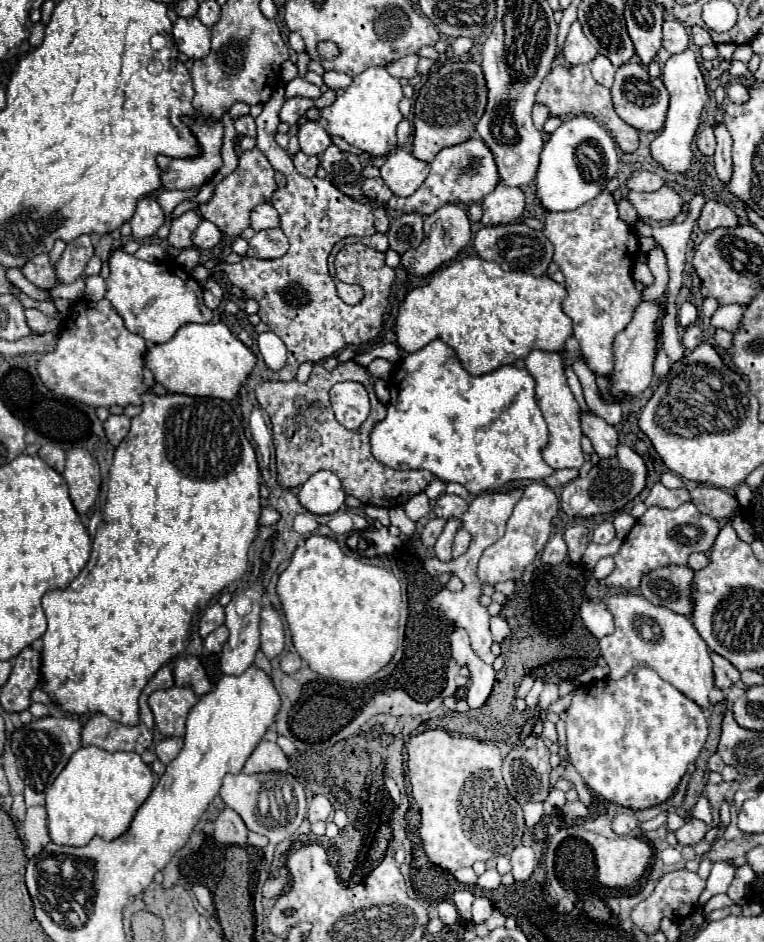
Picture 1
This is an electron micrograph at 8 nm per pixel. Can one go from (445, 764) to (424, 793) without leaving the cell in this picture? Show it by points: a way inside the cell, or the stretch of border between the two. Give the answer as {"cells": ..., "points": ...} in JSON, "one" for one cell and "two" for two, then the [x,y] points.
{"cells":"one","points":[[434,781]]}

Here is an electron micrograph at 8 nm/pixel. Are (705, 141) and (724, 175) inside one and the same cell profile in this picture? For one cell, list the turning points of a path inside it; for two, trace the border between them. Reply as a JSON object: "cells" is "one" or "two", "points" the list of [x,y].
{"cells":"two","points":[[712,124],[715,139],[717,142],[715,154],[713,155],[713,157]]}

